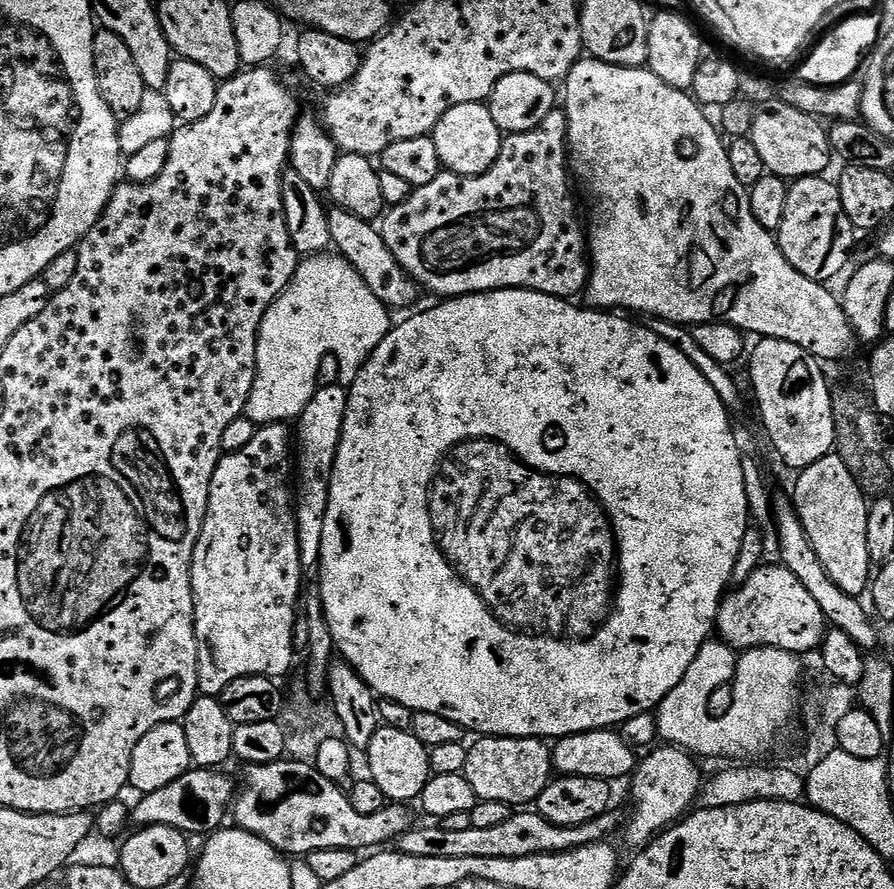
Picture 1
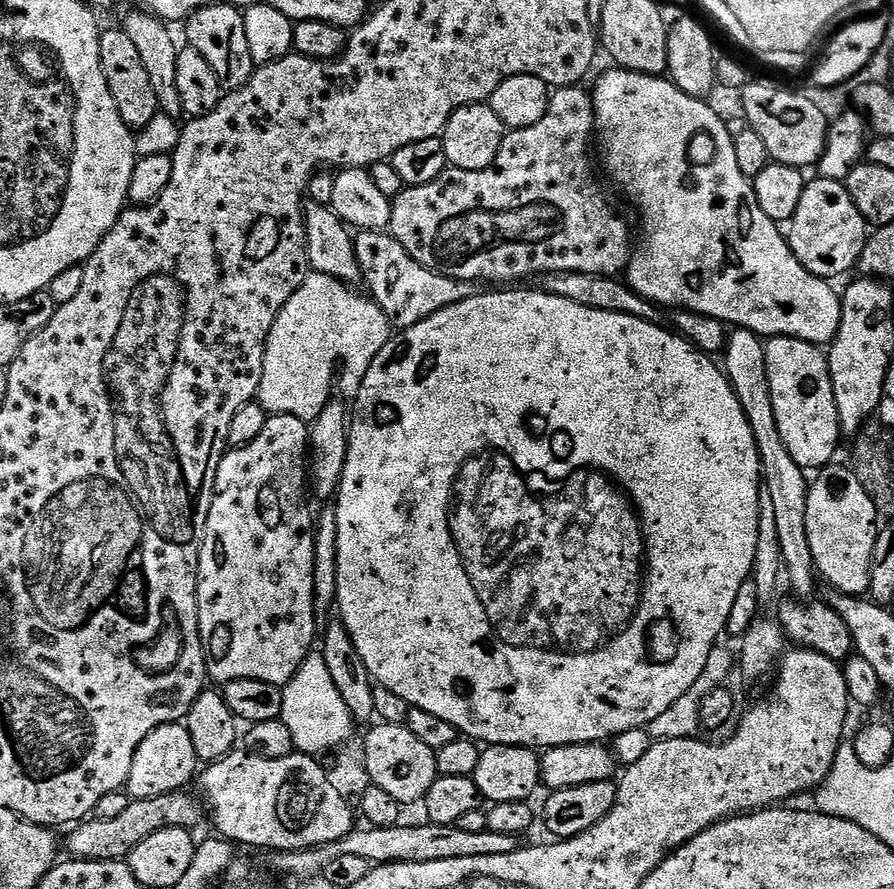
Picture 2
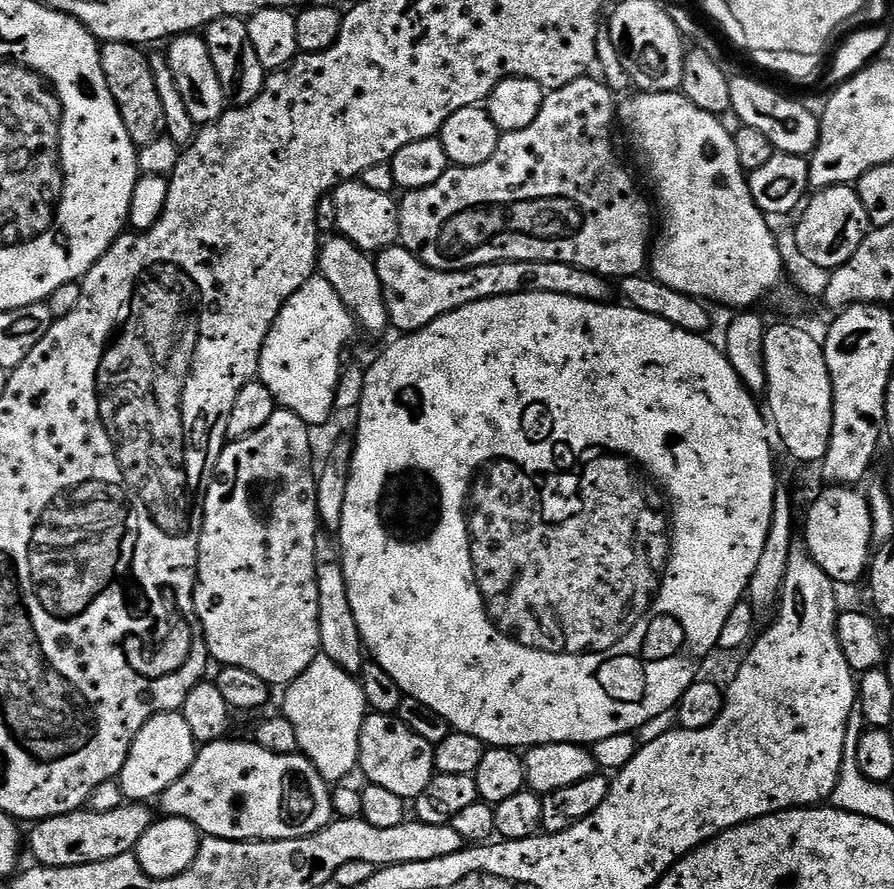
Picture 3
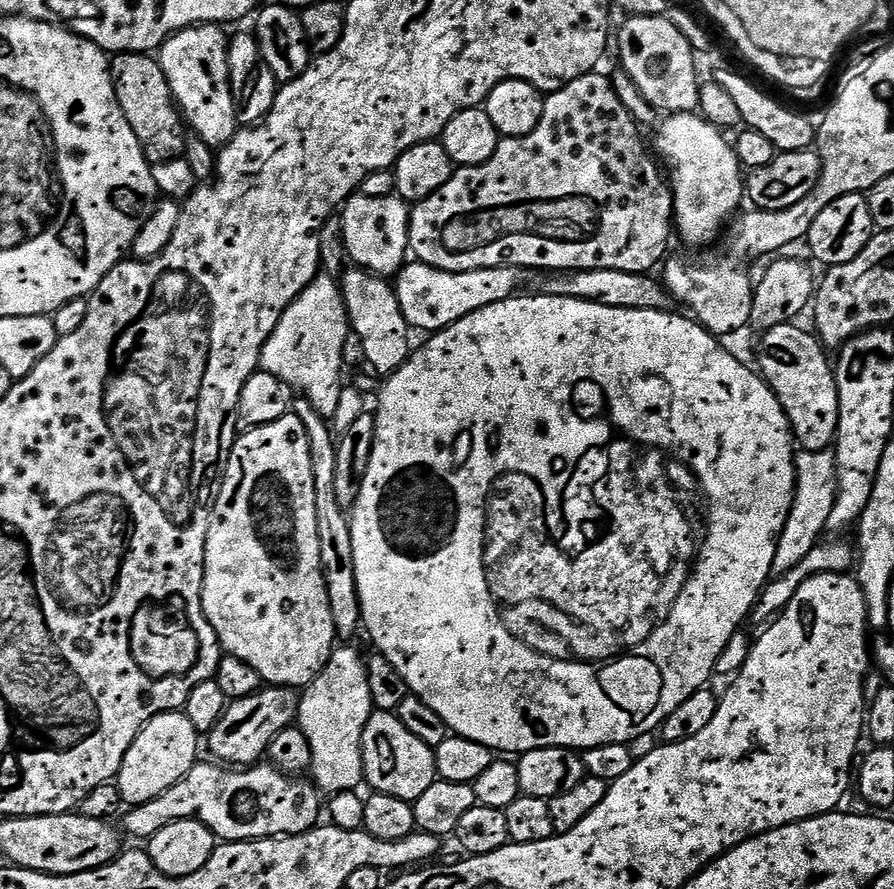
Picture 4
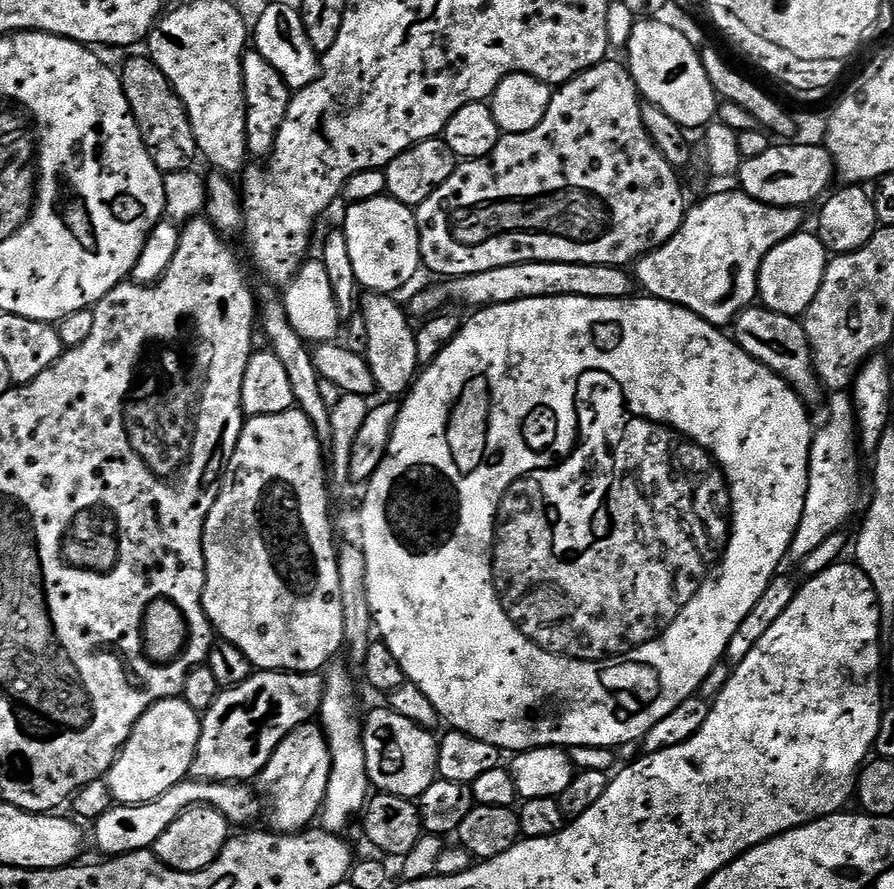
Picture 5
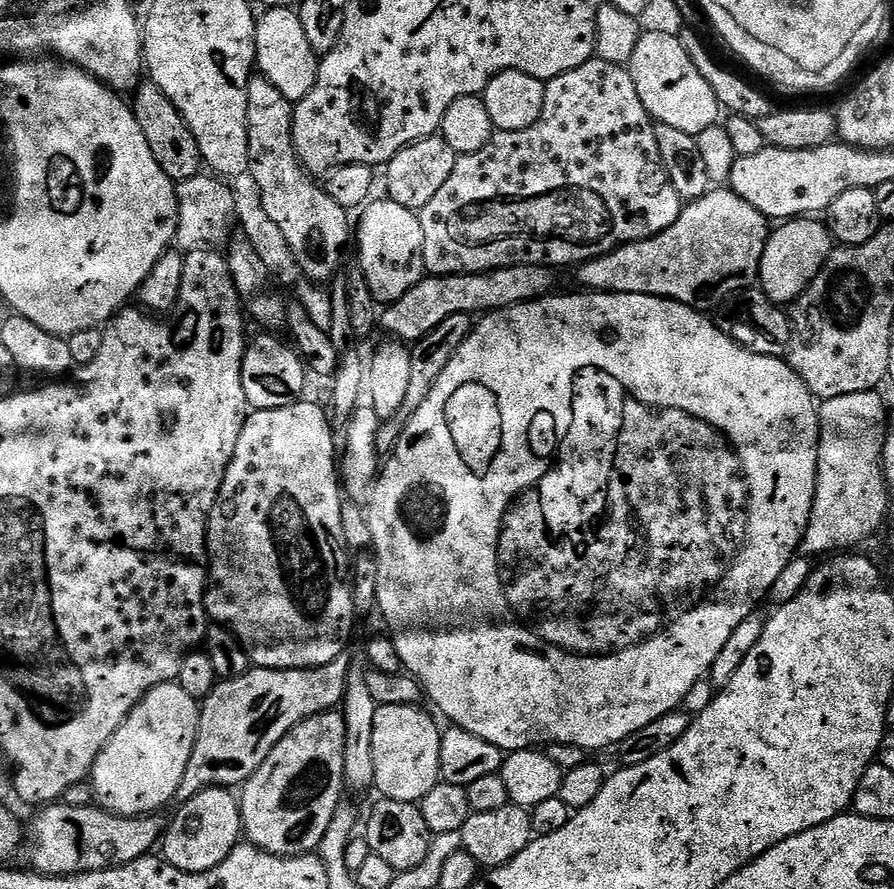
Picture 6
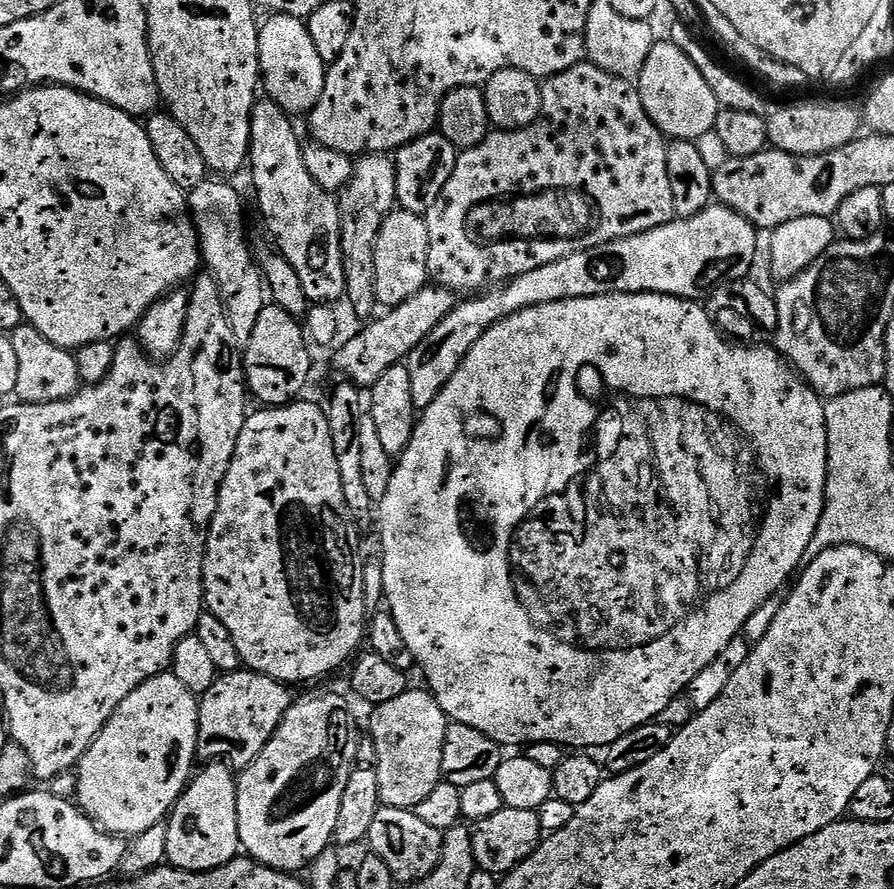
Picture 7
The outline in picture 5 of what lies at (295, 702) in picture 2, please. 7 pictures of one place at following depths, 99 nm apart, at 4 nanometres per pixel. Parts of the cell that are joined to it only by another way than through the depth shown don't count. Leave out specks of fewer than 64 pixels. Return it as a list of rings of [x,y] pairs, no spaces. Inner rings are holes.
[[[331,667],[325,673],[325,693],[318,715],[331,752],[330,782],[327,783],[326,798],[318,822],[323,831],[341,835],[365,809],[372,787],[366,770],[363,725],[357,714],[356,684],[347,667],[336,667]]]

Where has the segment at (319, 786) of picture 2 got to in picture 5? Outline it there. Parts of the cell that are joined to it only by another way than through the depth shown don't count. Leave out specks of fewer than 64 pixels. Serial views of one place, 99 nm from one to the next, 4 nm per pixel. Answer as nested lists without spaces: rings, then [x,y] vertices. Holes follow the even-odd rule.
[[[189,778],[178,782],[178,786],[170,786],[170,790],[166,790],[166,794],[162,794],[158,798],[154,798],[145,804],[116,804],[106,814],[102,814],[102,818],[98,818],[94,822],[96,828],[96,848],[100,852],[105,852],[105,857],[125,856],[131,852],[143,852],[151,849],[157,842],[158,838],[162,838],[162,834],[166,834],[166,830],[170,830],[180,815],[187,812],[190,808],[198,808],[207,806],[218,810],[228,819],[229,825],[244,824],[240,826],[248,826],[256,815],[261,815],[262,800],[258,795],[255,787],[249,786],[247,783],[212,783],[209,780],[198,780]]]

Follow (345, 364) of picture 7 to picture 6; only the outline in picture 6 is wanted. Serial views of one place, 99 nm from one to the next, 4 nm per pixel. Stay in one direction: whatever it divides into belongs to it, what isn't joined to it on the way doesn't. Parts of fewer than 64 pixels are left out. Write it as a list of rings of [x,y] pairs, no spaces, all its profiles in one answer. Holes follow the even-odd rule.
[[[519,264],[509,268],[496,268],[493,272],[462,272],[459,276],[425,275],[402,298],[387,305],[379,313],[378,324],[388,331],[389,337],[401,342],[415,342],[430,334],[446,318],[454,314],[472,316],[498,312],[502,308],[513,308],[516,304],[527,304],[529,300],[543,298],[553,291],[551,267],[543,264]]]

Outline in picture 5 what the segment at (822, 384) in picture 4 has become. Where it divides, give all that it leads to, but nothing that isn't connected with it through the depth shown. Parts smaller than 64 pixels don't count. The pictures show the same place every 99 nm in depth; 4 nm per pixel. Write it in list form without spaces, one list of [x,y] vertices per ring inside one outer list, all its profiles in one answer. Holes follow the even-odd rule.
[[[749,306],[734,321],[734,339],[746,354],[760,360],[767,368],[774,370],[801,397],[809,398],[818,389],[816,370],[812,366],[812,351],[806,338],[803,323],[795,316],[772,313],[763,306]]]

